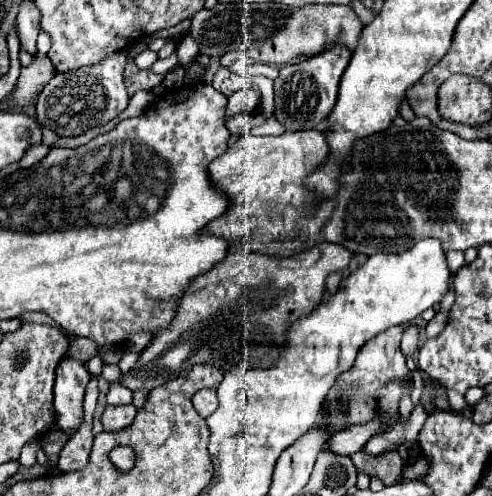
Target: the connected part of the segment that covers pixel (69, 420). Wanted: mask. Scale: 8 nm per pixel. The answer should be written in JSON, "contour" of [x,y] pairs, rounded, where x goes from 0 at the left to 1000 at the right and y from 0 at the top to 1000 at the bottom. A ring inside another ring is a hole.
{"contour":[[[138,718],[118,734],[114,770],[110,770],[110,827],[114,827],[114,859],[130,875],[159,871],[171,847],[171,786],[183,766],[171,734],[154,730]]]}

